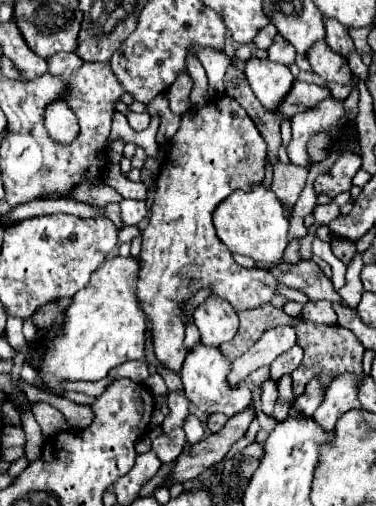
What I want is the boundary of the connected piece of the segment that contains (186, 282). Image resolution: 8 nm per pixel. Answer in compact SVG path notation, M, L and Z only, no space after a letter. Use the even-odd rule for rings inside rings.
M215 96L209 98L205 106L191 108L181 116L181 126L177 134L171 138L171 150L167 152L165 164L161 166L161 174L157 178L157 192L153 202L153 214L149 226L143 230L143 250L139 254L141 270L139 270L139 284L137 296L141 300L141 308L145 310L151 332L153 332L153 346L159 362L173 372L177 372L187 356L183 346L185 338L185 322L181 320L181 300L191 298L197 290L209 288L219 298L227 300L237 312L257 308L269 302L277 292L277 280L271 276L269 270L251 270L243 268L233 260L229 248L225 248L215 234L213 226L213 212L215 208L233 192L237 190L251 190L253 184L261 184L265 176L265 162L267 162L267 146L257 132L257 126L249 118L249 114L237 104L237 100L229 96Z

